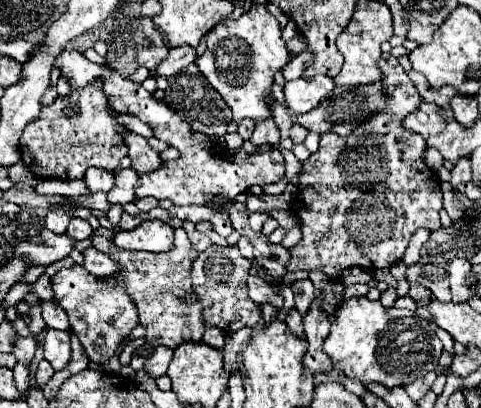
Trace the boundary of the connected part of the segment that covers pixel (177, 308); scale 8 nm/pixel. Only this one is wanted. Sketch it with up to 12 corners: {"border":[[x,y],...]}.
{"border":[[183,228],[161,254],[121,250],[105,236],[93,248],[123,266],[145,326],[145,353],[201,342],[201,304],[191,288],[199,252]]}

